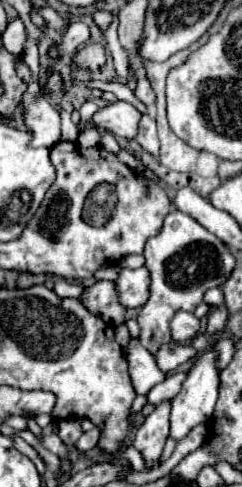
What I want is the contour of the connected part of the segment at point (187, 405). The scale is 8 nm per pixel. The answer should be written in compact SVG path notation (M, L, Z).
M209 345L203 353L197 355L195 365L189 369L189 375L179 391L177 397L171 399L171 433L169 437L175 441L181 441L183 437L189 435L189 431L199 425L199 423L207 423L211 419L215 401L217 401L217 391L219 391L219 371L215 367L215 349L213 345Z

